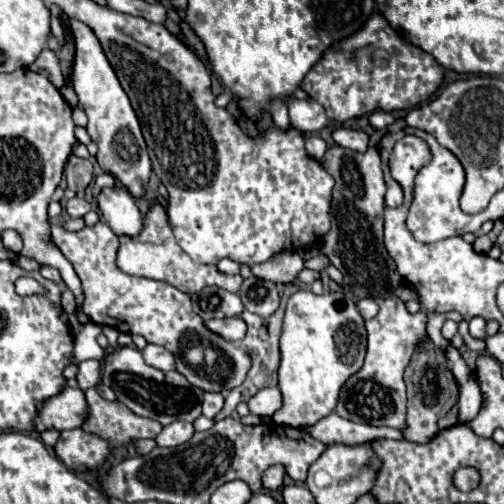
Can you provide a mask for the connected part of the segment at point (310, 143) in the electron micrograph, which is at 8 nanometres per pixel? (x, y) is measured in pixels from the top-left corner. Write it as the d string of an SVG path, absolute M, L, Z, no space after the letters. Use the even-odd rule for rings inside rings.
M308 135L308 137L304 139L304 143L306 143L306 151L308 151L310 157L314 157L314 159L318 159L318 161L324 157L324 153L326 153L326 143L324 143L318 135Z

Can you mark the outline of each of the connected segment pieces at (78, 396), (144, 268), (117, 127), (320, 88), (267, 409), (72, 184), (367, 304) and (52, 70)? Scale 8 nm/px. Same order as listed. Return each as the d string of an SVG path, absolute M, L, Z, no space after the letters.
M66 387L60 395L46 399L40 407L40 415L36 417L36 429L42 433L46 429L76 429L82 427L84 419L88 419L88 403L84 399L82 389Z
M156 203L152 205L152 209L148 211L148 215L144 217L144 229L140 235L136 237L120 237L120 249L118 249L118 267L134 277L146 277L146 279L154 279L154 281L164 281L188 295L198 293L200 289L208 287L208 285L216 285L222 287L226 291L238 293L240 285L242 285L242 275L224 275L216 269L216 265L202 265L202 263L194 263L182 249L180 245L174 241L168 217L166 217L166 209Z
M70 21L70 29L74 33L74 43L76 43L76 57L72 65L72 85L80 99L80 105L84 107L88 115L86 131L92 137L92 141L98 145L98 157L96 157L98 165L106 173L114 175L132 197L142 199L146 193L146 183L152 173L152 165L150 165L146 143L140 131L138 117L124 89L120 87L120 81L116 79L116 73L112 71L94 31L80 21Z
M374 11L360 31L328 47L320 61L308 71L302 89L324 105L330 121L344 123L374 111L402 111L426 103L444 81L444 67L432 55L412 45Z
M278 387L260 389L260 391L248 401L250 413L252 413L252 415L260 415L260 417L272 417L280 407L282 407L282 393L280 393Z
M72 155L66 163L66 181L68 181L68 189L84 195L84 189L92 181L92 163L88 159L80 159Z
M362 299L358 301L358 311L364 319L372 319L378 313L378 303L374 299Z
M44 49L38 59L32 63L30 67L32 71L38 71L40 75L44 75L46 79L50 79L58 89L62 89L64 85L64 77L60 73L60 65L58 65L58 57L50 51L50 49Z

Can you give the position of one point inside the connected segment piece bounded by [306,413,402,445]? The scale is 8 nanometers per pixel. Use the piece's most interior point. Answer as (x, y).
(333, 429)

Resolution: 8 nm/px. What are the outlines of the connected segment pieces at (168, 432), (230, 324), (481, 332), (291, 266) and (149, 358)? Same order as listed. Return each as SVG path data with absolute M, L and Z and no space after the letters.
M176 421L176 423L162 427L160 435L156 437L156 443L158 443L158 447L178 447L178 445L186 443L192 435L194 435L192 423Z
M236 317L236 319L212 319L212 321L206 321L206 327L212 329L214 333L222 335L224 339L228 341L234 341L234 343L240 343L246 335L246 323L242 317Z
M474 317L470 321L470 335L474 339L484 339L486 337L486 321L482 317Z
M282 251L272 259L252 267L254 277L272 283L294 283L304 269L304 259L294 251Z
M146 345L142 349L142 357L148 365L156 367L156 369L162 369L162 371L172 371L176 369L174 365L174 357L160 345Z

